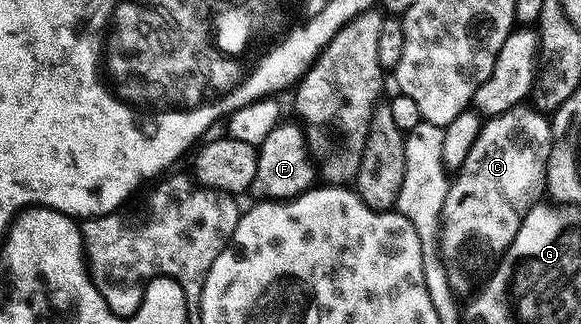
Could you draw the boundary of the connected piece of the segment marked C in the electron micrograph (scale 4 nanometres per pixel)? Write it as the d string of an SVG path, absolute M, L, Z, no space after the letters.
M529 105L515 106L507 113L494 115L482 122L481 131L475 137L467 159L452 176L439 220L439 254L454 292L469 291L473 287L473 279L481 281L486 278L490 268L511 245L515 233L519 233L519 225L525 220L526 213L537 206L546 194L545 174L552 144L550 120Z

